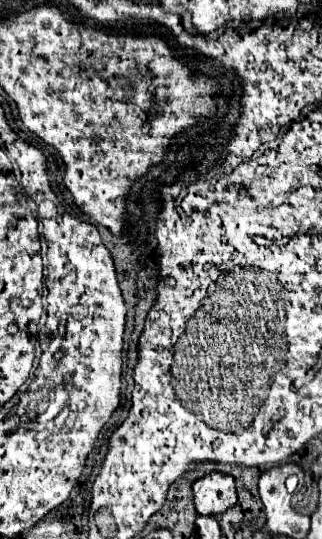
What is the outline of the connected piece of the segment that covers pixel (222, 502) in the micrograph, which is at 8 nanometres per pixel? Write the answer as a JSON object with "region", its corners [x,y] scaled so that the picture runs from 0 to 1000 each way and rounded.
{"region":[[[652,876],[596,898],[602,935],[621,954],[683,954],[733,935],[727,887],[689,876]]]}

